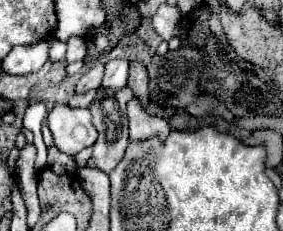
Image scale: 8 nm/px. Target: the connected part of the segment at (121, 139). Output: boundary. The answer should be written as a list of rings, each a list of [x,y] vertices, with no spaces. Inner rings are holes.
[[[123,88],[123,90],[117,90],[117,92],[113,90],[111,100],[115,102],[117,114],[105,112],[105,100],[107,100],[105,90],[101,90],[97,100],[91,104],[89,110],[93,114],[93,124],[99,132],[99,138],[93,144],[93,154],[87,162],[89,168],[97,168],[97,170],[109,174],[119,164],[119,160],[123,158],[125,148],[129,144],[125,106],[131,98],[133,98],[133,92],[129,92],[129,88]]]

